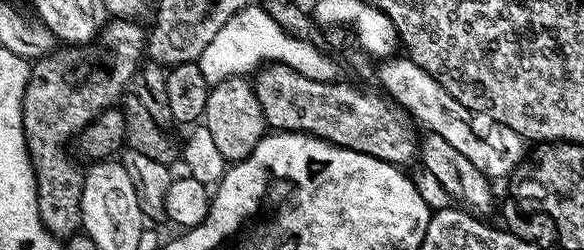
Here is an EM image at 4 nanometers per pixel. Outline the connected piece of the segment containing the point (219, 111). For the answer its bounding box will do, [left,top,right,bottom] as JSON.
[202,76,269,164]

